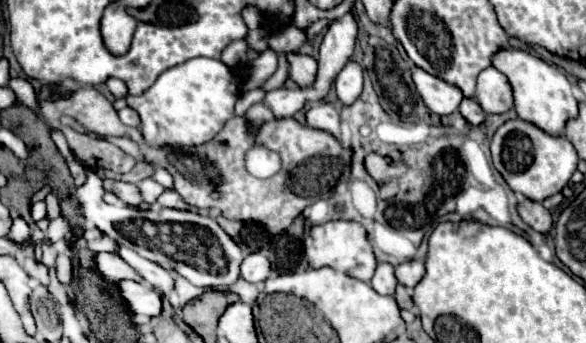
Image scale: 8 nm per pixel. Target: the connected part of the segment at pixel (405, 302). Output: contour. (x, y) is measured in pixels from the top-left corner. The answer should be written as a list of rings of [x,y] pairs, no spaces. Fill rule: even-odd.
[[[398,285],[398,287],[396,287],[396,295],[394,295],[394,299],[396,299],[396,303],[398,303],[400,309],[410,309],[410,307],[412,307],[412,299],[410,299],[408,289],[406,289],[404,285]]]

